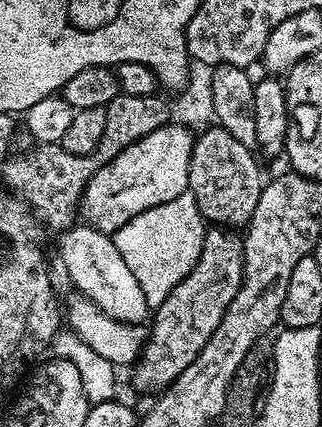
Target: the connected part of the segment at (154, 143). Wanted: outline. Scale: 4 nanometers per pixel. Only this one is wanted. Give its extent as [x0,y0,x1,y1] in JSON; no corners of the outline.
[78,123,193,235]

